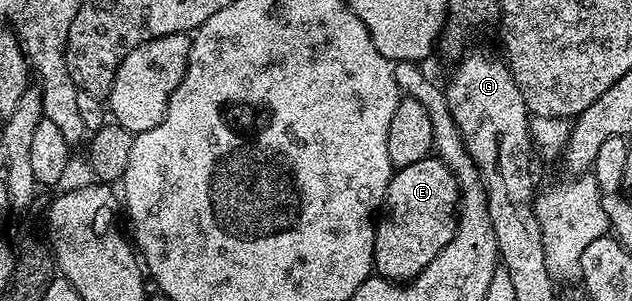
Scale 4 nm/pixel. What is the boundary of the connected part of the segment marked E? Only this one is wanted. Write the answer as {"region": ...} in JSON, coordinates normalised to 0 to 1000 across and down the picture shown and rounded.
{"region":[[[688,515],[663,528],[663,542],[650,542],[650,555],[638,555],[623,571],[609,638],[606,691],[593,734],[590,764],[590,890],[604,920],[623,940],[646,940],[663,917],[669,887],[714,807],[714,781],[723,764],[723,671],[726,631],[720,581]]]}

